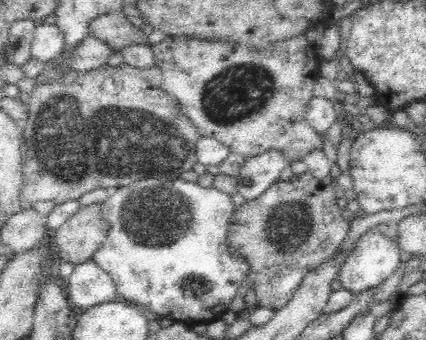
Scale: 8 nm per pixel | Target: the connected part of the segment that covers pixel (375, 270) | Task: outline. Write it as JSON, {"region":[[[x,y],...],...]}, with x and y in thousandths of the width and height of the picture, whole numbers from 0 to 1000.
{"region":[[[869,674],[840,700],[836,729],[808,765],[803,788],[793,797],[791,821],[803,832],[808,847],[822,853],[831,871],[840,871],[845,859],[883,847],[911,821],[944,779],[939,747],[941,738],[927,712],[920,712],[899,685],[880,679],[880,674]]]}

